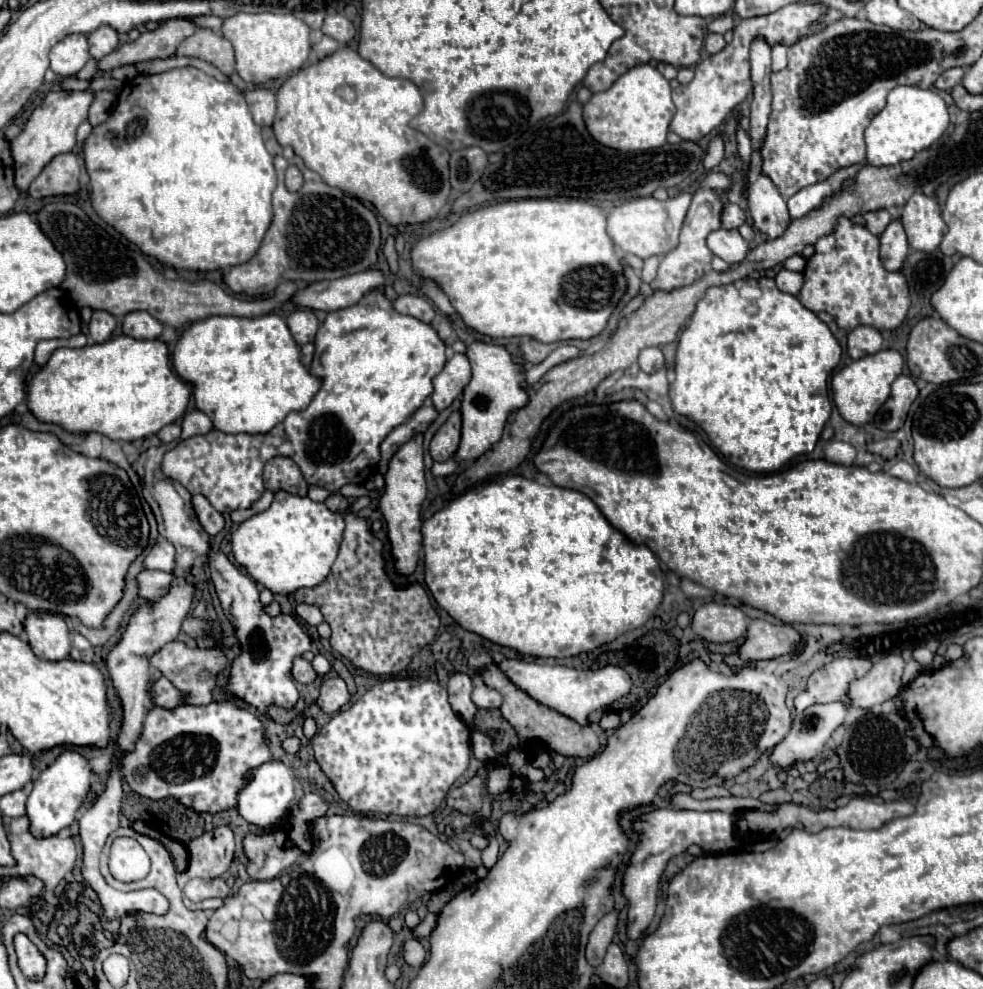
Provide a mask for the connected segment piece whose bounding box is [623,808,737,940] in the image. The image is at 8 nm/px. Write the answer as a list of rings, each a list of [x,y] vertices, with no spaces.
[[[661,808],[649,814],[643,814],[635,822],[635,830],[641,836],[639,848],[633,852],[631,864],[625,870],[623,878],[623,894],[629,900],[629,924],[627,934],[633,940],[639,940],[655,916],[655,904],[657,904],[657,886],[659,876],[663,874],[667,862],[685,852],[691,844],[697,844],[701,850],[731,850],[737,846],[737,818],[734,815],[726,815],[719,811],[691,812],[691,810],[671,810]]]

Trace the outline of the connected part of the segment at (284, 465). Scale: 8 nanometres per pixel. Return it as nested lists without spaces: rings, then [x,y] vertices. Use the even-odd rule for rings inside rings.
[[[273,458],[265,466],[263,484],[271,492],[285,490],[285,492],[297,496],[301,492],[299,468],[295,466],[295,462],[291,462],[291,458]]]

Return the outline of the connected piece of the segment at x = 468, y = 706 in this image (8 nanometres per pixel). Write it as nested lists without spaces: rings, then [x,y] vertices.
[[[453,674],[447,682],[449,702],[455,714],[459,714],[459,718],[463,718],[467,726],[473,726],[473,720],[477,714],[477,706],[471,700],[471,690],[473,690],[473,682],[467,674]]]

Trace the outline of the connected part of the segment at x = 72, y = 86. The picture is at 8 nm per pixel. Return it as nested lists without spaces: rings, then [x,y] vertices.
[[[75,76],[61,80],[61,88],[63,88],[63,90],[87,90],[87,86],[89,86],[87,80],[79,80],[79,78],[75,78]]]

